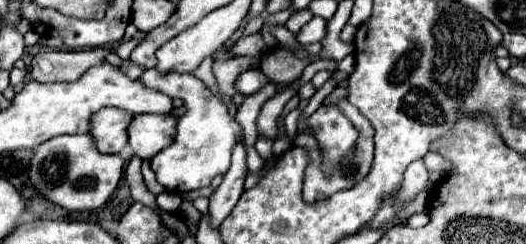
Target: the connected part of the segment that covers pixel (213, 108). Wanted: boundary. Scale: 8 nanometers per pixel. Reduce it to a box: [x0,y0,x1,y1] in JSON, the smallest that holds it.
[139,68,241,192]

